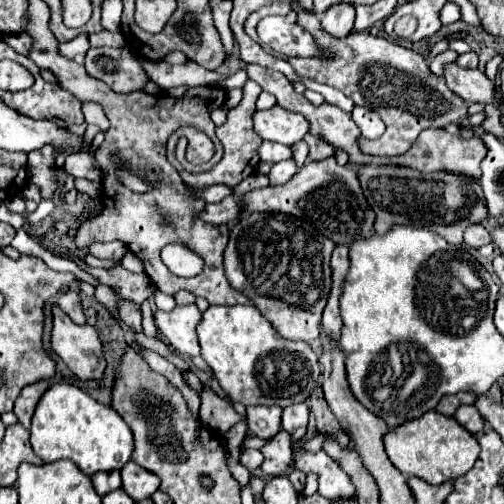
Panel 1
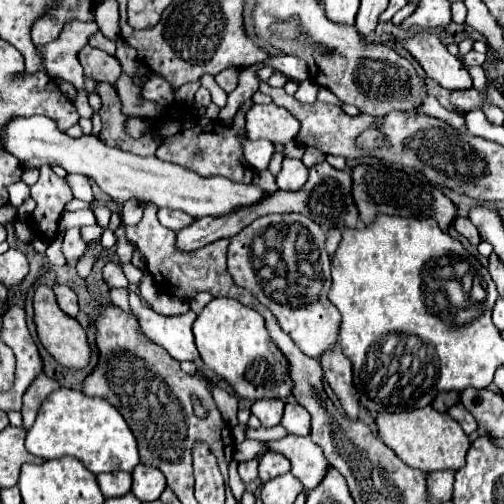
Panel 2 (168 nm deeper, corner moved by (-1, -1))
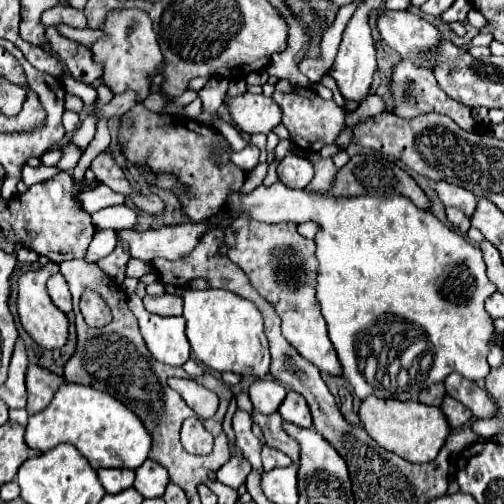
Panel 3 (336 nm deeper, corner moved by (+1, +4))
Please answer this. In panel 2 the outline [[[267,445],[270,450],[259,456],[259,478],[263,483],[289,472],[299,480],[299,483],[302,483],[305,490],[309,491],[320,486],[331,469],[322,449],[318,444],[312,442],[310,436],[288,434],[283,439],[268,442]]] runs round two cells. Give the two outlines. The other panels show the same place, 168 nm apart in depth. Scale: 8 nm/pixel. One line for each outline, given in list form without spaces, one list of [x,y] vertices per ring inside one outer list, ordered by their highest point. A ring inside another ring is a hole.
[[[288,434],[283,439],[267,443],[269,449],[284,455],[291,463],[290,474],[302,483],[305,490],[313,490],[324,482],[331,469],[330,463],[318,444],[310,436]]]
[[[267,450],[259,456],[259,478],[263,483],[274,479],[274,477],[288,473],[290,470],[290,461],[276,451]]]

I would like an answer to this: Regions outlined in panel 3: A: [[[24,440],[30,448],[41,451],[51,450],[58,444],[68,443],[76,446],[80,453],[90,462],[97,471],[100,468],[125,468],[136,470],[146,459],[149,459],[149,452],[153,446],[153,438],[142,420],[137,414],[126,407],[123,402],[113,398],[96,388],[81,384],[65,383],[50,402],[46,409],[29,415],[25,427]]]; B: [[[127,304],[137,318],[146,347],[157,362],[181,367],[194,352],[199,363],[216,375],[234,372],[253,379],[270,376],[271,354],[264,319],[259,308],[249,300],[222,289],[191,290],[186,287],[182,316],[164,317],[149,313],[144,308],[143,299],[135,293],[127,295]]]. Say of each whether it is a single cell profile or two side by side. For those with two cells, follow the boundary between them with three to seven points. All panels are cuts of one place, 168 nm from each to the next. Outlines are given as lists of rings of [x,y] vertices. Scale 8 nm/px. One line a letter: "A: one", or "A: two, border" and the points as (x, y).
A: one
B: two, border (182, 316), (185, 320), (185, 338), (189, 343), (191, 351)

